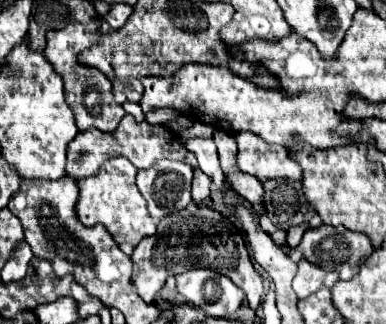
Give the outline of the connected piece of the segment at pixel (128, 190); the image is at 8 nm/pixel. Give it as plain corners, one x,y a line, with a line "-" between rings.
110,158
102,164
96,176
78,180
80,198
76,204
76,214
80,222
84,226
102,222
110,230
122,252
126,252
128,256
134,252
134,248
144,236
152,236
156,232
156,222
150,218
146,200
136,188
136,174
136,166
132,166
126,158

